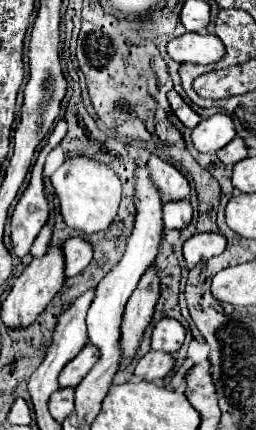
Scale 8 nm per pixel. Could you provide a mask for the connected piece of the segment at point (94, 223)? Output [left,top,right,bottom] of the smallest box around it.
[51,156,121,234]

